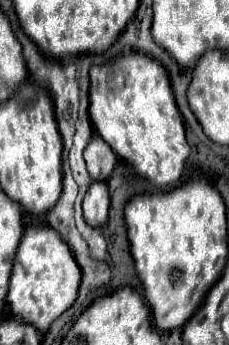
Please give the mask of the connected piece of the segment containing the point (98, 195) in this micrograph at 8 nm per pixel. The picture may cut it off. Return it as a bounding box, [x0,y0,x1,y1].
[83,182,109,226]

